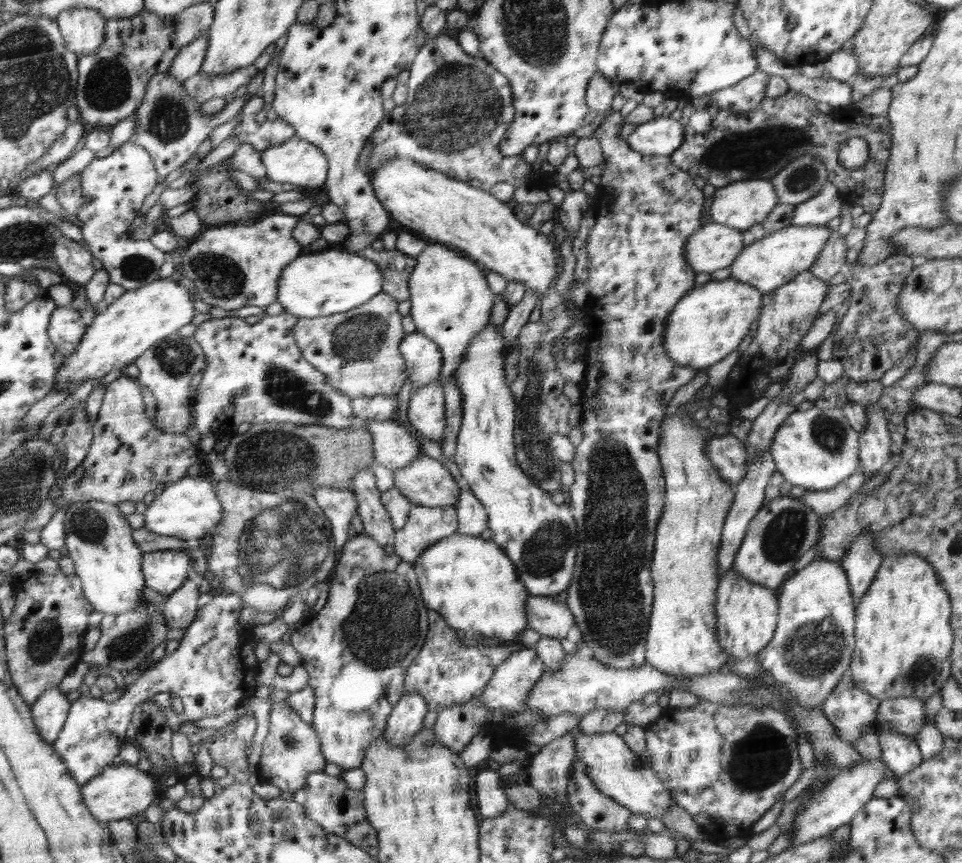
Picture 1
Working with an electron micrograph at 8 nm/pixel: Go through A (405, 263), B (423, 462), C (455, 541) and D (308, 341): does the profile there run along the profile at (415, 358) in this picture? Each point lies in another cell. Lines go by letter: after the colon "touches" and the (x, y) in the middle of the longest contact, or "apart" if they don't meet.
A: apart
B: apart
C: apart
D: touches (402, 357)

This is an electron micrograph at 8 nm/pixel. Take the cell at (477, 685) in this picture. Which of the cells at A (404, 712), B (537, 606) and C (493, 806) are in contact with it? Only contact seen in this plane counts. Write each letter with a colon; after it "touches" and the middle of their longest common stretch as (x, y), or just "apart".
A: touches (419, 695)
B: apart
C: apart

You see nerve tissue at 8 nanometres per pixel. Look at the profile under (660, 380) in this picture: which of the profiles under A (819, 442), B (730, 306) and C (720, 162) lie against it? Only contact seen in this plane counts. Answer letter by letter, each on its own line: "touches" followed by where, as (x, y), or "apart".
A: apart
B: touches (664, 334)
C: touches (679, 167)

